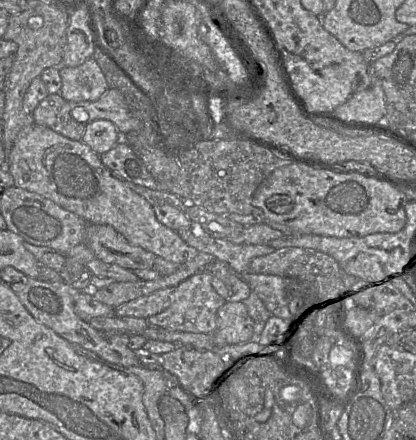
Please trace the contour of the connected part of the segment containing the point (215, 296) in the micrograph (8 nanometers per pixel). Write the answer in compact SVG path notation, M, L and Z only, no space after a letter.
M200 271L182 280L171 293L171 303L167 308L149 316L146 321L153 326L159 326L169 331L192 333L213 333L216 330L217 311L223 303L223 298L211 284L208 271Z

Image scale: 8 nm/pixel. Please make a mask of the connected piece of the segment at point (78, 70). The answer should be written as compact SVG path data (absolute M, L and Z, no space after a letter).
M93 57L88 58L83 64L76 67L59 66L61 76L61 89L59 94L69 102L95 101L99 99L107 90L106 78Z

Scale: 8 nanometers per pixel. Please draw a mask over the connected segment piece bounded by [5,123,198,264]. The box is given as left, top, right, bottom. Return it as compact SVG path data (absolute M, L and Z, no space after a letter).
M34 123L19 133L7 154L5 168L11 174L14 186L50 199L87 223L110 225L132 245L140 246L175 264L189 261L198 253L177 231L160 223L152 205L125 185L123 177L117 179L112 176L100 155L82 140L71 140Z

